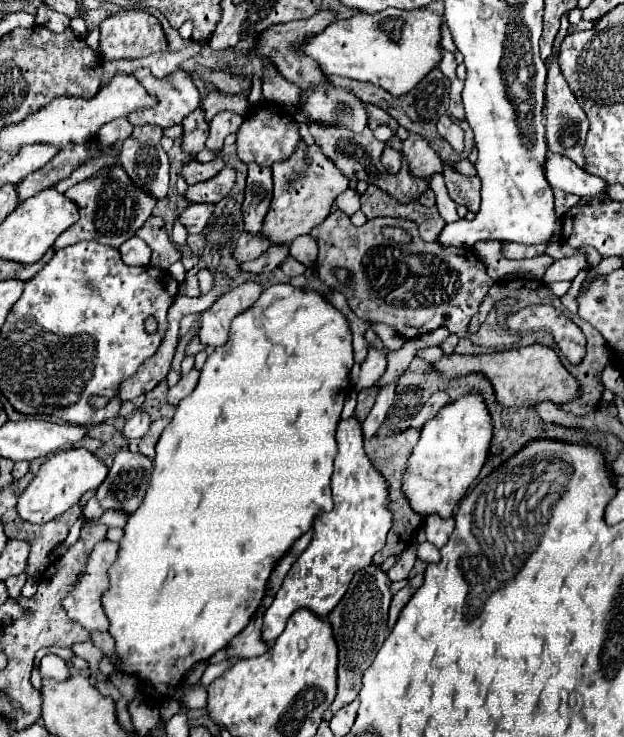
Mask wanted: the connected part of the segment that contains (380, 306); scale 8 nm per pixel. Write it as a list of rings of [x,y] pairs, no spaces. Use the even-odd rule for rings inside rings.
[[[336,209],[332,211],[316,229],[310,231],[310,235],[318,241],[318,259],[316,259],[316,273],[318,277],[328,285],[336,289],[336,279],[332,277],[334,267],[346,267],[352,273],[352,285],[344,289],[344,295],[348,299],[350,309],[364,321],[374,321],[374,323],[386,323],[394,331],[398,331],[404,339],[414,339],[424,333],[430,333],[438,327],[446,327],[450,333],[456,333],[458,337],[466,337],[466,327],[472,315],[478,311],[478,305],[486,297],[488,289],[494,285],[494,281],[486,273],[486,265],[480,263],[480,259],[474,255],[472,249],[464,247],[444,247],[438,241],[426,243],[422,241],[418,233],[418,225],[410,219],[402,217],[376,217],[372,221],[366,221],[362,227],[352,225],[350,217]],[[384,225],[398,225],[404,227],[410,235],[412,241],[408,245],[400,245],[396,241],[384,239],[382,237],[382,227]]]

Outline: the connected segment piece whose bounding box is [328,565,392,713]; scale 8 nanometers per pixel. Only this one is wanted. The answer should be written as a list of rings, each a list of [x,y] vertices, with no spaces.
[[[368,565],[366,569],[362,569],[360,573],[356,573],[350,581],[350,587],[346,591],[346,595],[342,597],[340,605],[336,605],[336,609],[328,615],[328,621],[332,623],[334,629],[334,637],[340,649],[340,663],[338,663],[338,695],[334,699],[334,703],[330,705],[330,711],[336,713],[340,707],[348,705],[350,701],[356,699],[358,691],[360,691],[360,677],[364,673],[364,669],[368,669],[368,665],[374,661],[376,651],[382,647],[382,641],[388,635],[388,607],[392,601],[392,595],[388,591],[388,575],[376,567],[376,565]]]

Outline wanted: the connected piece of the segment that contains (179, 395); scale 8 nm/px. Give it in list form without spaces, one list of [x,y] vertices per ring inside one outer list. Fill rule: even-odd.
[[[194,367],[190,373],[182,375],[180,381],[178,381],[170,391],[168,391],[168,401],[170,401],[172,405],[178,405],[180,399],[188,397],[188,395],[194,391],[196,383],[198,383],[198,375],[200,375],[200,371],[198,371],[196,367]]]

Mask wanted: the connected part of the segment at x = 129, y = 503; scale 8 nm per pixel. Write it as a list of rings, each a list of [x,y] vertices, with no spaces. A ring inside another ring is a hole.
[[[132,451],[116,453],[114,463],[108,471],[108,477],[96,489],[96,495],[86,503],[82,515],[86,519],[98,519],[108,509],[120,509],[120,511],[132,515],[140,507],[140,501],[144,501],[144,493],[148,489],[148,477],[150,477],[150,471],[152,471],[150,465],[152,465],[152,461],[148,457],[144,457],[142,453],[132,453]]]

